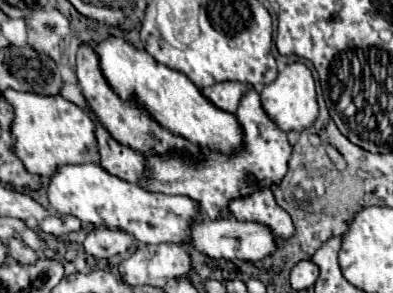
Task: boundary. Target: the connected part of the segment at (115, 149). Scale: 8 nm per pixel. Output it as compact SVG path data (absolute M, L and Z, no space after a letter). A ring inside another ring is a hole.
M94 118L94 124L96 124L96 138L100 146L100 156L102 156L100 166L126 182L140 182L146 166L146 156L142 152L136 152L116 142L96 118Z

